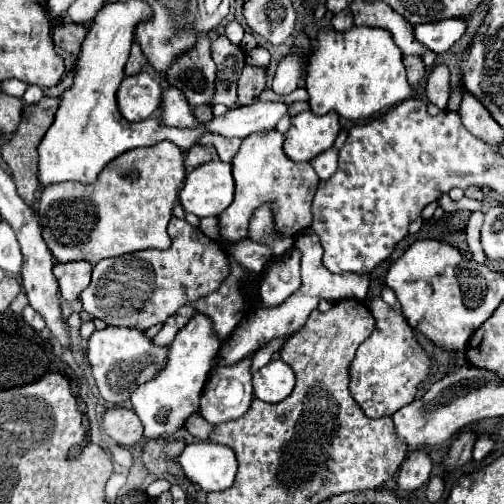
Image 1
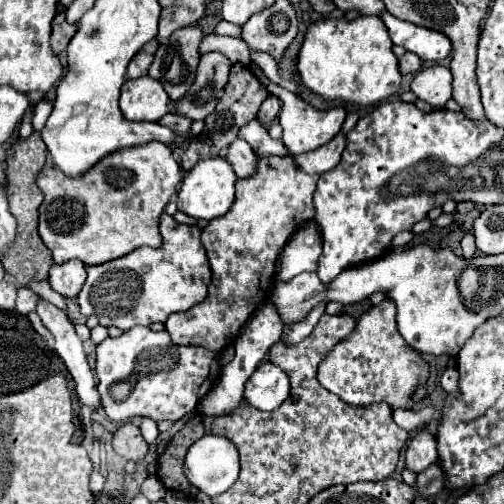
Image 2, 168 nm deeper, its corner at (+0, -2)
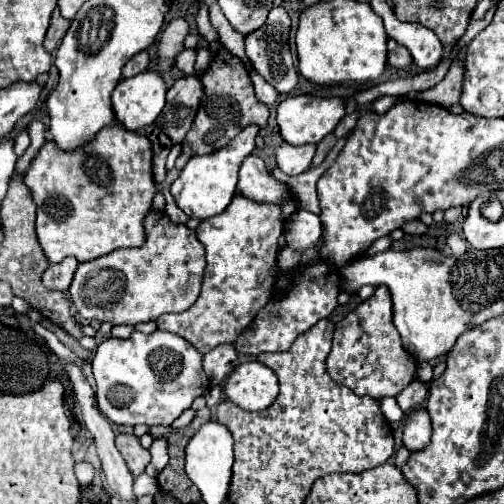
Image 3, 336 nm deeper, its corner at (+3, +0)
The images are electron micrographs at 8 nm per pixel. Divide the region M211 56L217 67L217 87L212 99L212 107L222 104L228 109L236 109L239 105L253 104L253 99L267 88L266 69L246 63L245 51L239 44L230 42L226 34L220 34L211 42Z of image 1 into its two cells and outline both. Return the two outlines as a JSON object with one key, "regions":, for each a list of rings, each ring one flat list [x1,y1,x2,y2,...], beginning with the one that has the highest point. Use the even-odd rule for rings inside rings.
{"regions":[[[220,34,211,42,211,56,217,67,217,87,211,106,222,104,236,109,237,82,246,66,246,54,239,44,230,42,226,34]],[[246,63,237,82,238,106,253,104,253,99,267,88,266,72,263,67]]]}

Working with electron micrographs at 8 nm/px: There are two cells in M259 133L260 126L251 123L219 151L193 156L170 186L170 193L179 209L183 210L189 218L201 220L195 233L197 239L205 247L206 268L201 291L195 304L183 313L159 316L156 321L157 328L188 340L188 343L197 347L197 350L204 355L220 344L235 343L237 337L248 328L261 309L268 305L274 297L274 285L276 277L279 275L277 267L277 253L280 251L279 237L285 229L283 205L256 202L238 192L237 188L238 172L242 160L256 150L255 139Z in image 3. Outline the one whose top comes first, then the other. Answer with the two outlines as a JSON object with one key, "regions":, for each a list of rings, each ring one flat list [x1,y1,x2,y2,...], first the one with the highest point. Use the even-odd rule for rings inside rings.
{"regions":[[[251,123,219,151,207,155,195,155,189,159,170,186,170,193,179,209,183,210,189,218,197,218,201,221,221,214,238,191,238,172,242,160,256,150,255,139,259,133,260,126]],[[236,191,229,206,218,216,199,223,195,233,203,243,206,251,206,268,202,280,201,291,195,304,181,313,161,315,157,319,158,330,172,332,181,339,197,347,201,354,214,350,220,344,235,343,263,307,274,297,274,285,279,275,277,253,280,251,279,237,285,229,283,205,256,202]]]}

